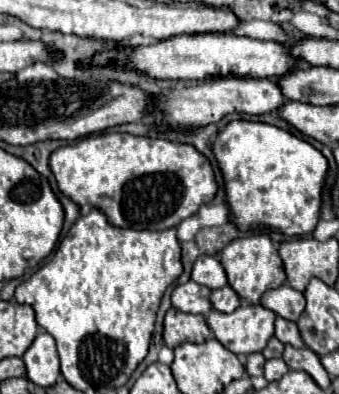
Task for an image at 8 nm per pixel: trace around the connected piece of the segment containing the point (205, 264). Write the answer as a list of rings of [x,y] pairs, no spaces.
[[[199,256],[193,264],[191,280],[207,286],[209,290],[217,290],[227,284],[227,274],[215,256]]]

